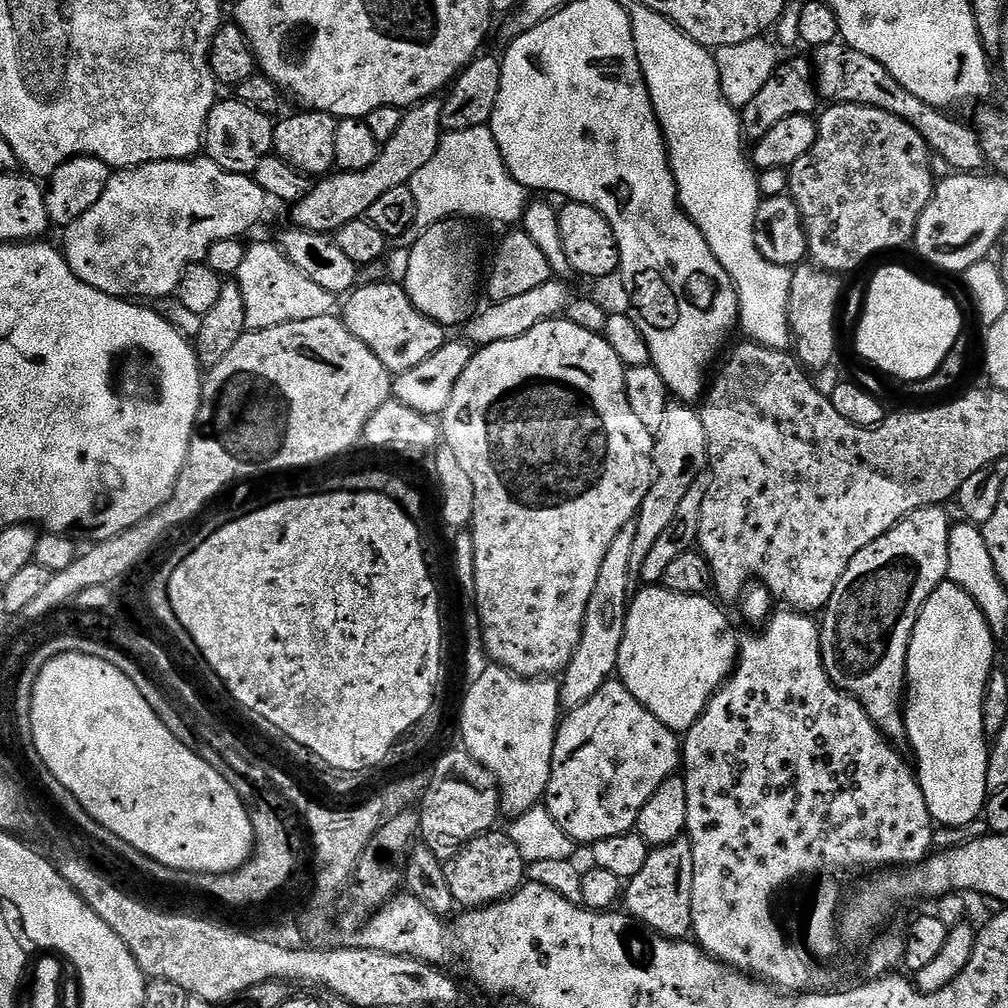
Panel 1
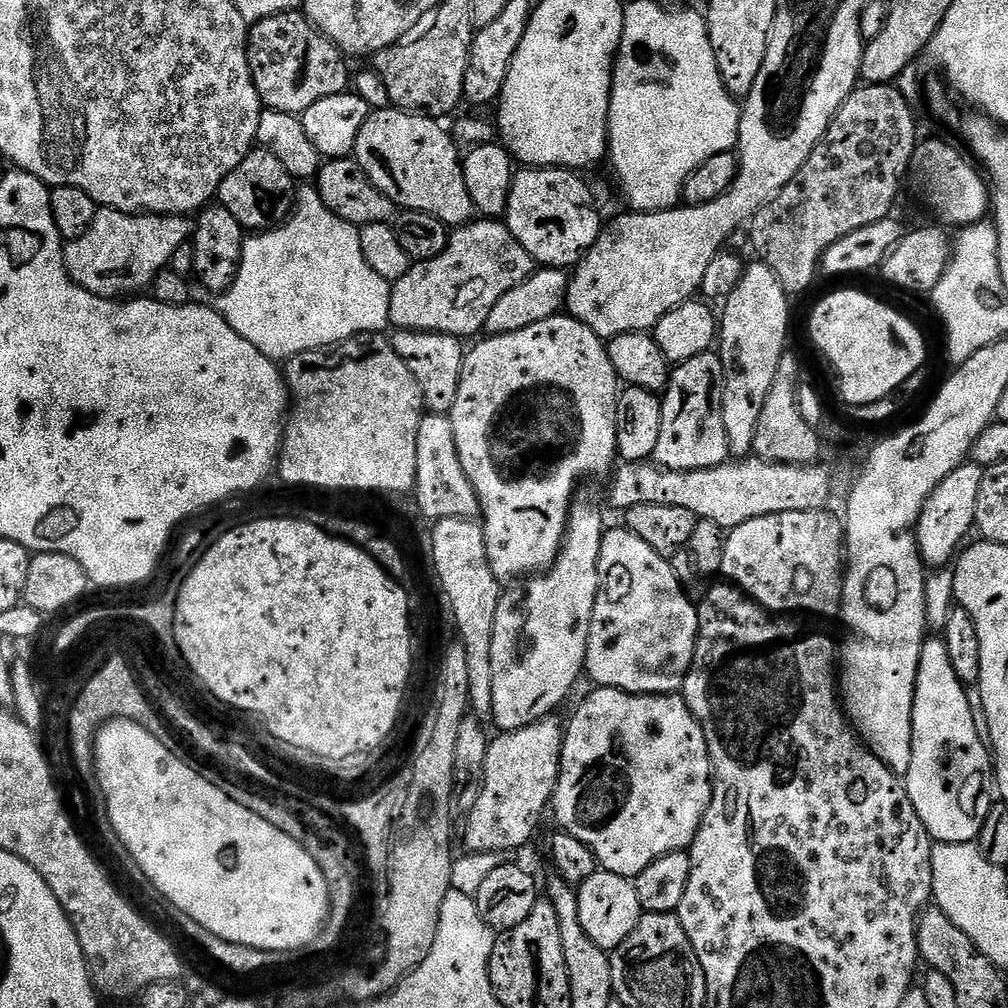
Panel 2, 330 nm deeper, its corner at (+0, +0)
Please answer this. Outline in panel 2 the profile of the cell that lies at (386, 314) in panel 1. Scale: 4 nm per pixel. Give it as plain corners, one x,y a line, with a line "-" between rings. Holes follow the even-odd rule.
399,330
391,333
392,348
410,366
410,374
418,382
422,390
424,407
432,414
451,413
454,402
458,398
458,386
460,375
464,365
466,348
461,337
450,334
438,334
437,332
401,332

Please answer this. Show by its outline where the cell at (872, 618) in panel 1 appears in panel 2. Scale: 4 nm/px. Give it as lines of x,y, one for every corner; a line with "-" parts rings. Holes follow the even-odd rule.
965,462
954,469
937,486
934,494
930,494
924,513
915,527
916,541
920,547
920,559
929,569
940,570
951,565
958,549
969,539
967,538
968,531
970,533
973,531
976,522
978,490
982,486
984,474
985,469
981,465
975,462

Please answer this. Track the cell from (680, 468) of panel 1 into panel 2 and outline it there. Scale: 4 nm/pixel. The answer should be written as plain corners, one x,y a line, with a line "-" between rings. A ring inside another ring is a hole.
709,350
675,365
668,377
668,386
662,393
662,427
658,434
658,446
654,446
652,460
658,468
669,468
678,472
716,468
729,459
726,422
722,422
722,394
724,393
724,371
719,355

